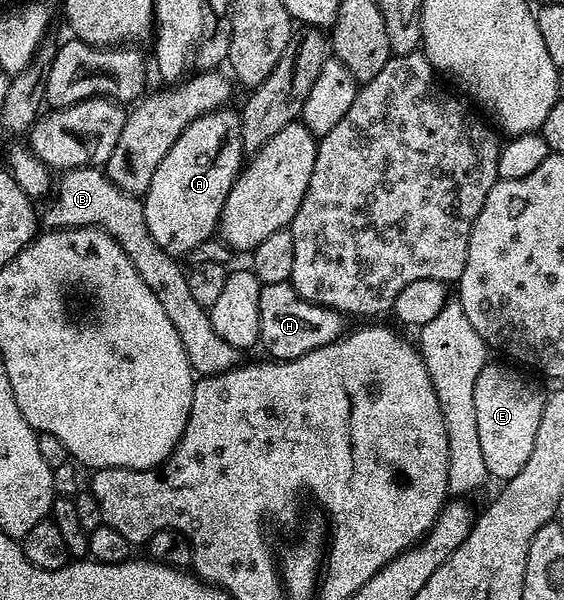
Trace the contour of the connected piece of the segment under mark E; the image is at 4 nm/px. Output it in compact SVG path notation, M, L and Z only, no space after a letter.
M489 362L481 374L477 374L473 402L476 403L477 434L481 437L488 477L495 479L496 476L499 482L506 482L521 474L521 466L525 466L529 454L533 454L544 399L544 393L539 393L521 373L503 364Z

